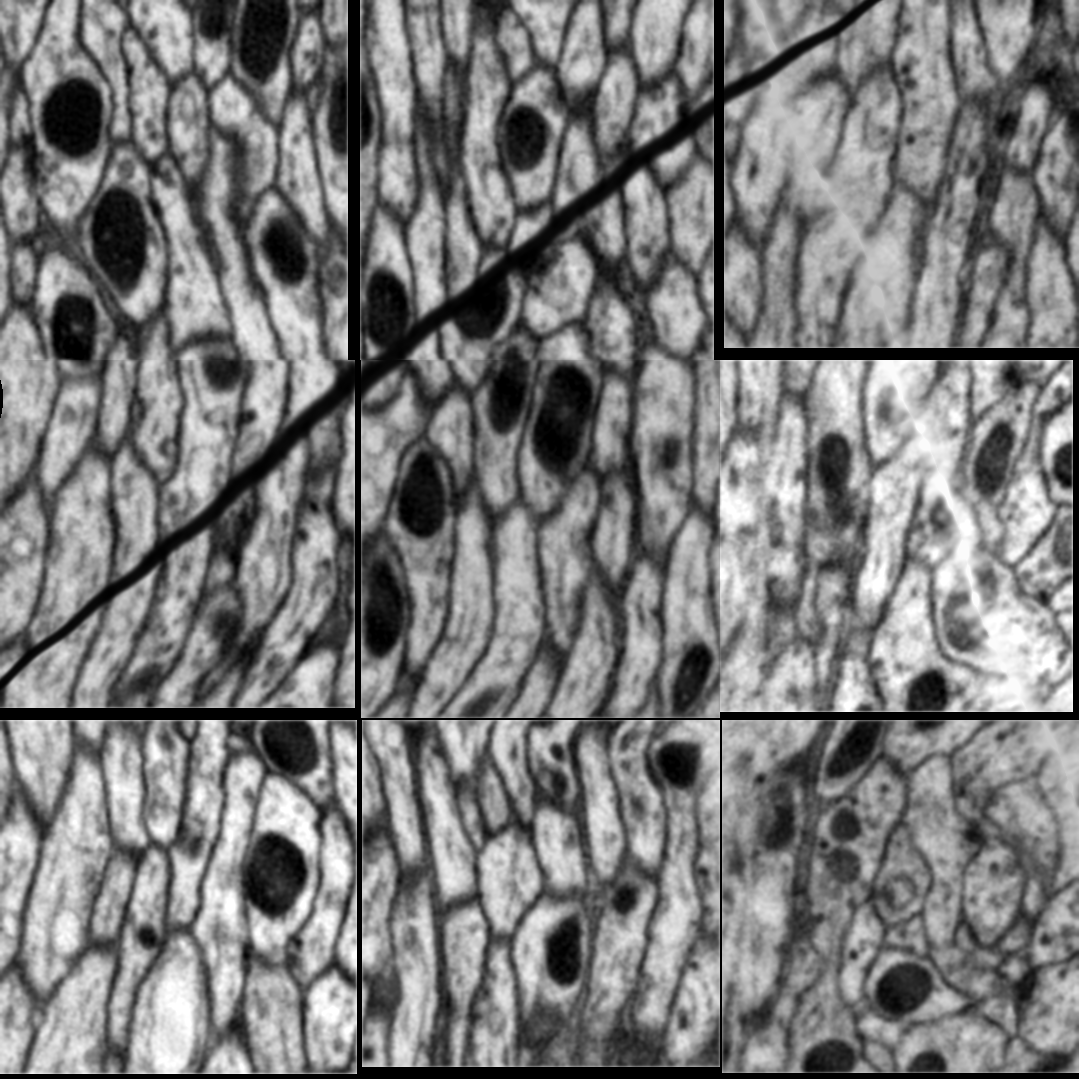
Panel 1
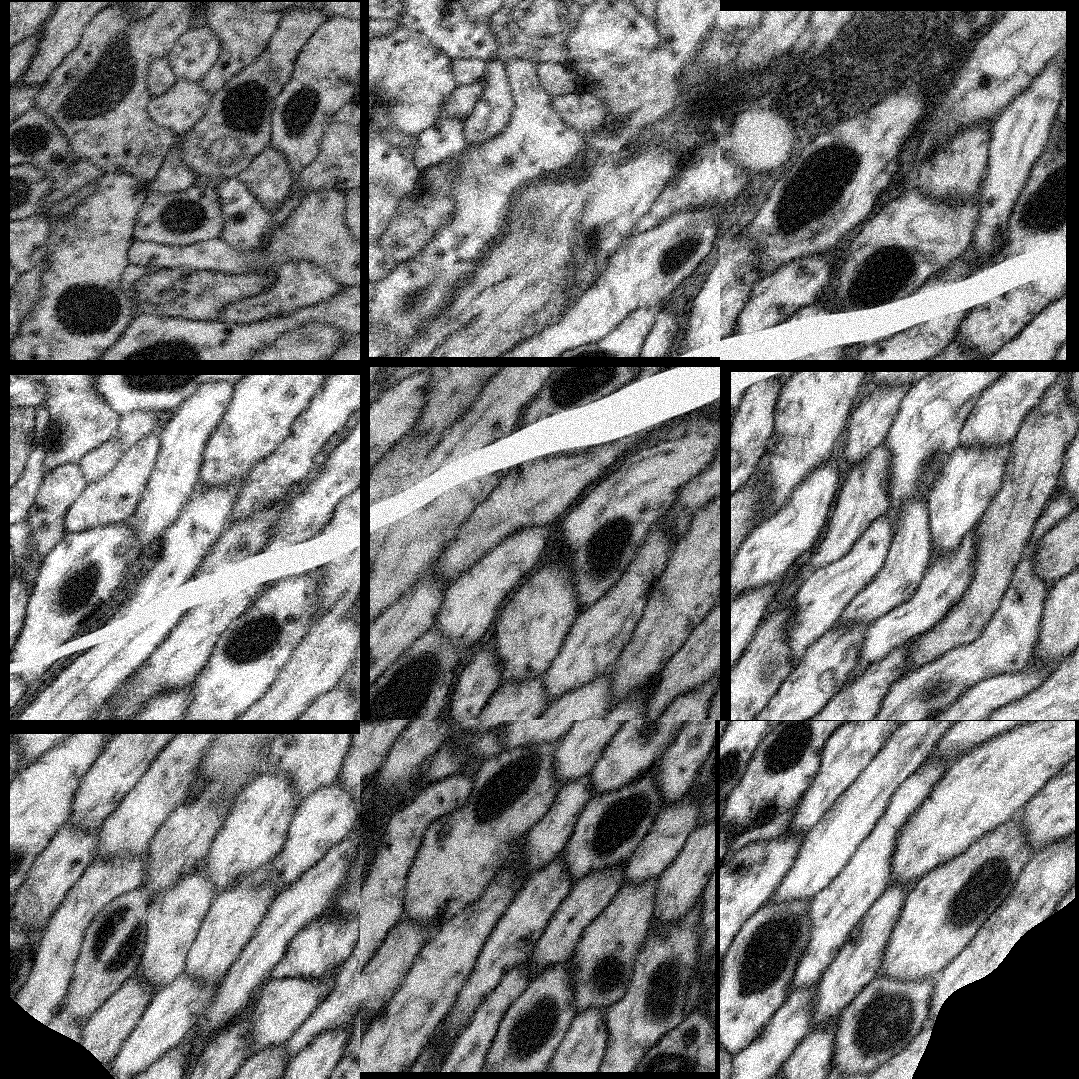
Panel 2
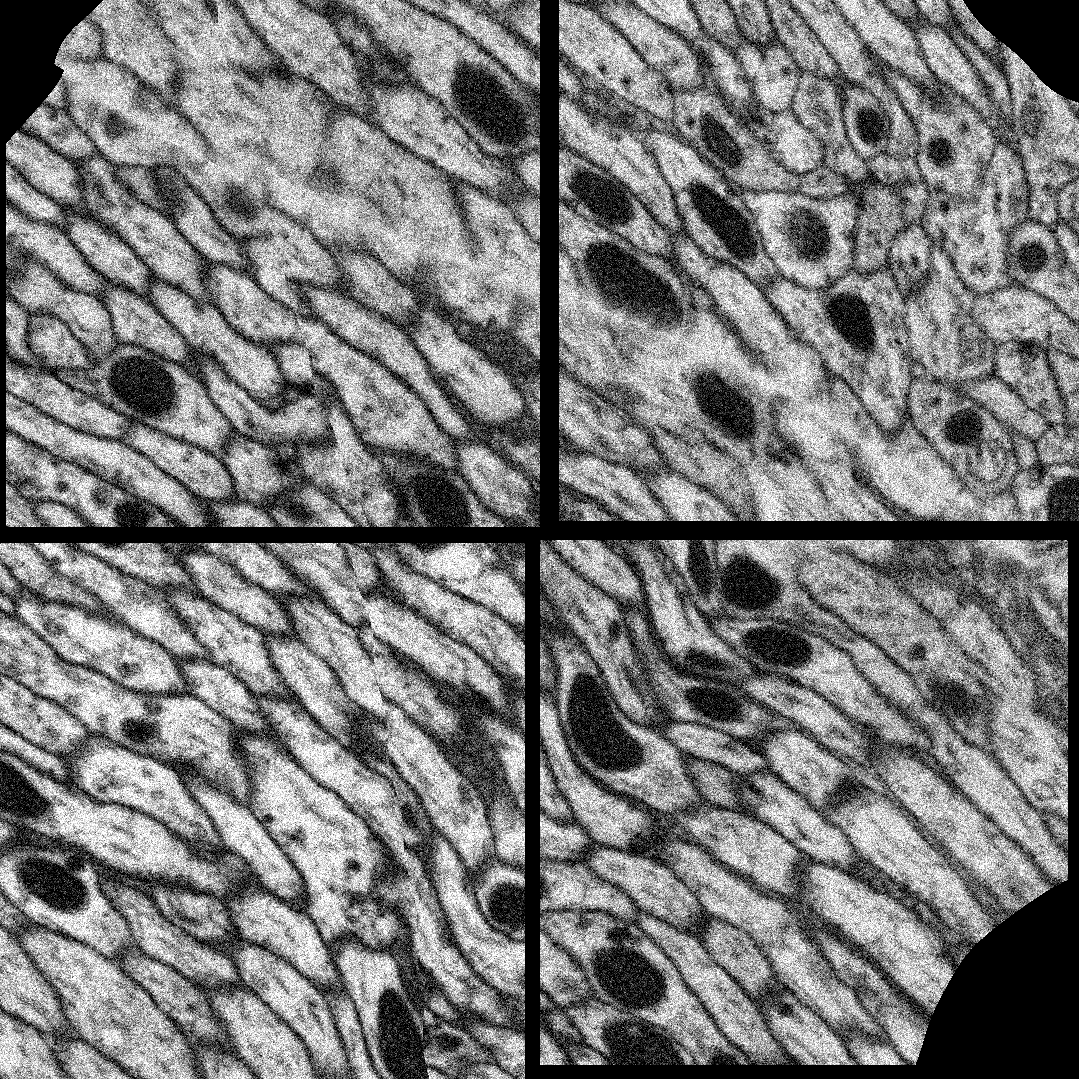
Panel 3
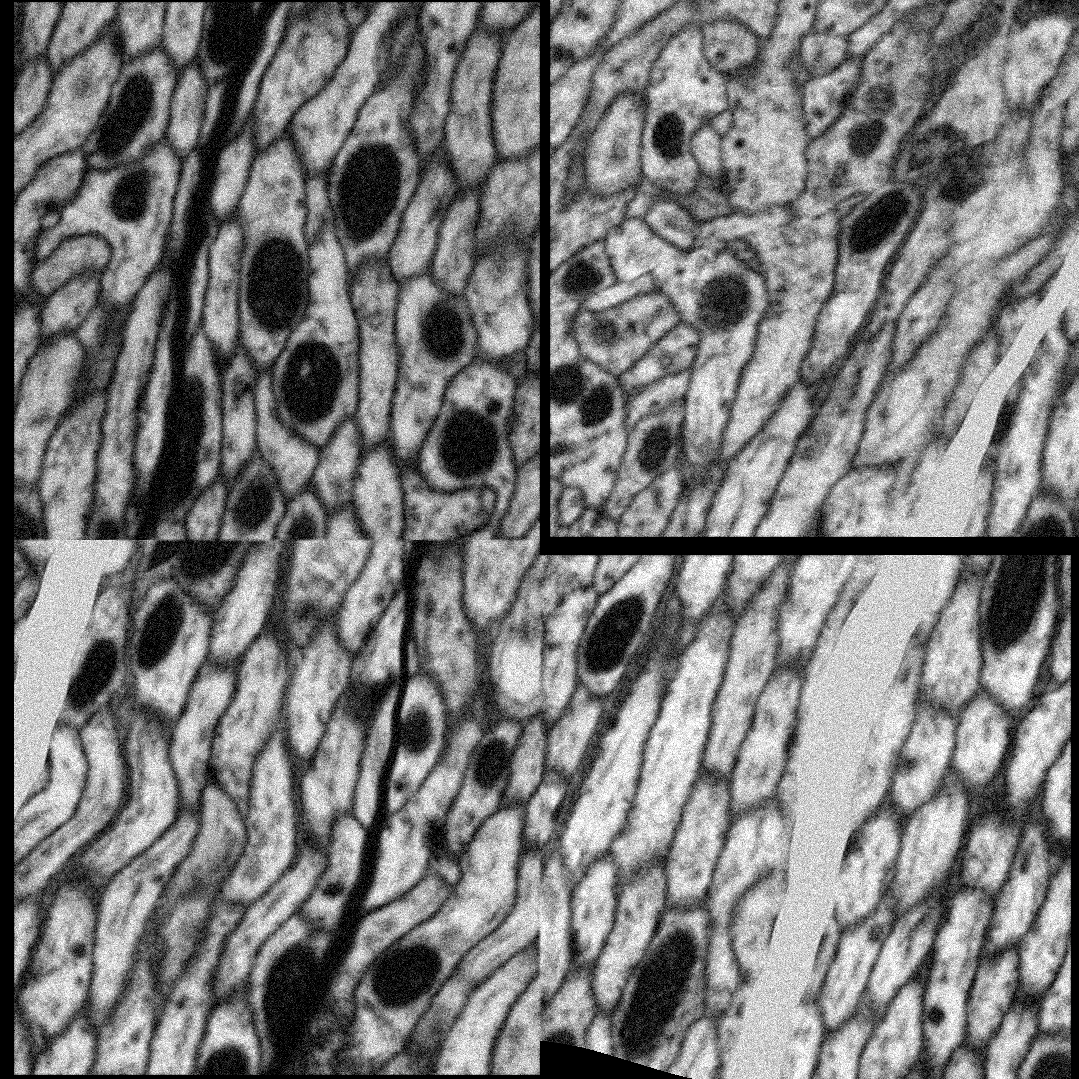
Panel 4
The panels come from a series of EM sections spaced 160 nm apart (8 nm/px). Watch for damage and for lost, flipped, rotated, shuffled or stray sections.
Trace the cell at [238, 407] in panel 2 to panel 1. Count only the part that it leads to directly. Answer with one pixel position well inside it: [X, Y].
[930, 704]

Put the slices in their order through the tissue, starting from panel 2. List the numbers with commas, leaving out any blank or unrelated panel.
2, 4, 1, 3

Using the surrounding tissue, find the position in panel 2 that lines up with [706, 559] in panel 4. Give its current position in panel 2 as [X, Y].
[189, 534]

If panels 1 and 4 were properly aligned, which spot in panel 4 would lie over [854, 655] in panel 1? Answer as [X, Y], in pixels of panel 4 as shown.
[853, 286]

